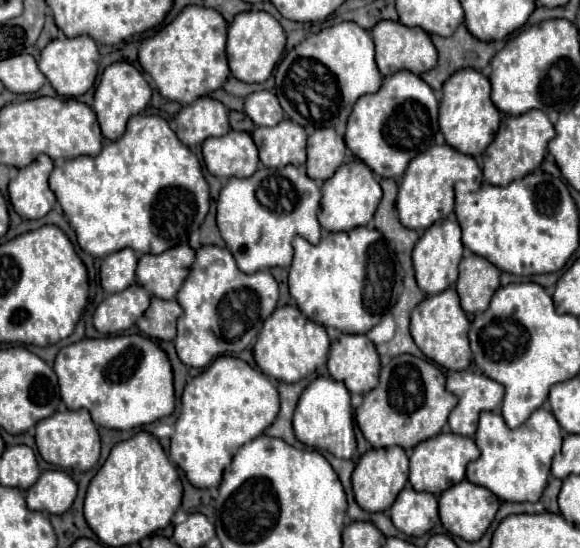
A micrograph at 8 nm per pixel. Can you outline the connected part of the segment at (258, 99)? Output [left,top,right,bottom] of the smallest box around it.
[244,90,284,126]

